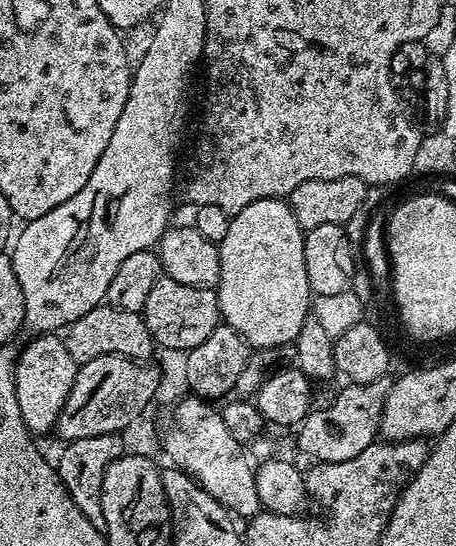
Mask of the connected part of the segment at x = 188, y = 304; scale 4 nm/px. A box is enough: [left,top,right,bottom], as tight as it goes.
[145,274,222,354]

